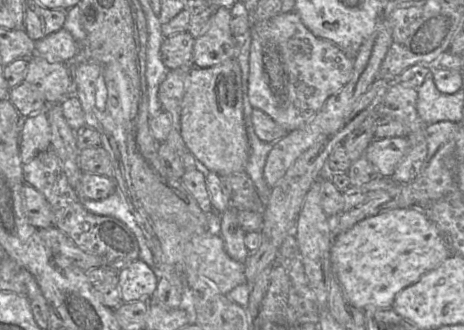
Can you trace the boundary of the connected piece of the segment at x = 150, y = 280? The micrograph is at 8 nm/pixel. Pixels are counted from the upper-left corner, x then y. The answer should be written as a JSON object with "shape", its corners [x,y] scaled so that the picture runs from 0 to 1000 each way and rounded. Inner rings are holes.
{"shape":[[[297,785],[254,821],[252,852],[263,918],[276,918],[325,906],[341,842],[321,803]]]}

